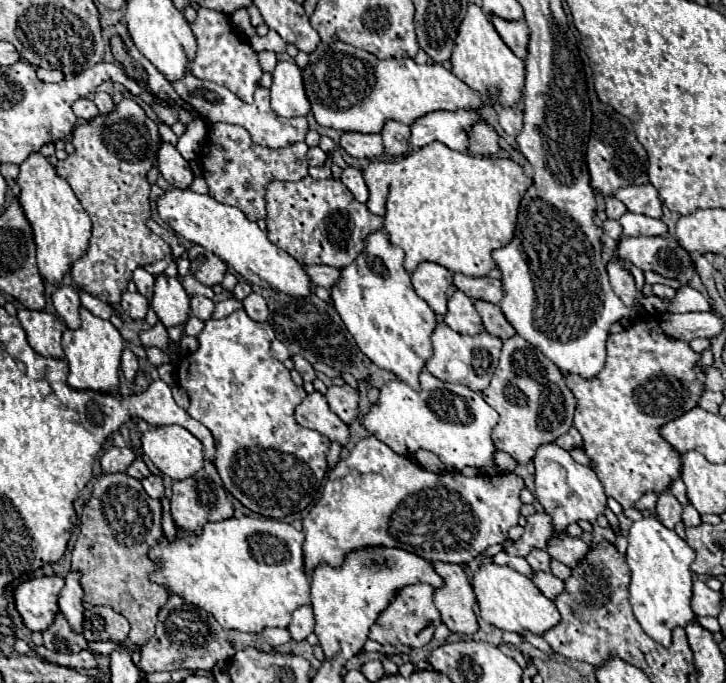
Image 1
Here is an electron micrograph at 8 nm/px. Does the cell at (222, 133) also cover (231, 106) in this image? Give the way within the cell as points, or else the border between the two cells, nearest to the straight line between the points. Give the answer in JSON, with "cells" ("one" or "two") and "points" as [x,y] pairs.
{"cells":"two","points":[[208,125],[227,123],[242,126],[245,130],[249,131],[249,136],[255,144],[272,149],[283,149],[297,142],[303,142]]}

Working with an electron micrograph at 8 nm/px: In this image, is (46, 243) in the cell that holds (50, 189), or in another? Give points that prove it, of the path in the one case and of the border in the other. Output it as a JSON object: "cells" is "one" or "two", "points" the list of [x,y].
{"cells":"one","points":[[47,203],[46,221]]}

